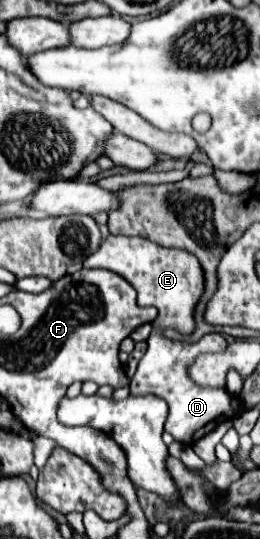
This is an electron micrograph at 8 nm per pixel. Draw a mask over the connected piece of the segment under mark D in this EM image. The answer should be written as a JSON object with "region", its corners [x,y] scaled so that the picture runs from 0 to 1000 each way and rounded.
{"region":[[[585,610],[569,651],[538,666],[531,688],[500,707],[500,733],[600,733],[646,748],[646,777],[631,785],[631,796],[669,811],[669,818],[738,826],[746,818],[808,803],[846,781],[938,763],[923,740],[885,733],[869,722],[769,718],[723,696],[723,681],[754,670],[769,655],[846,655],[869,640],[877,636],[846,618],[800,618],[762,636],[723,640],[700,633],[654,633],[623,625],[615,610]]]}

